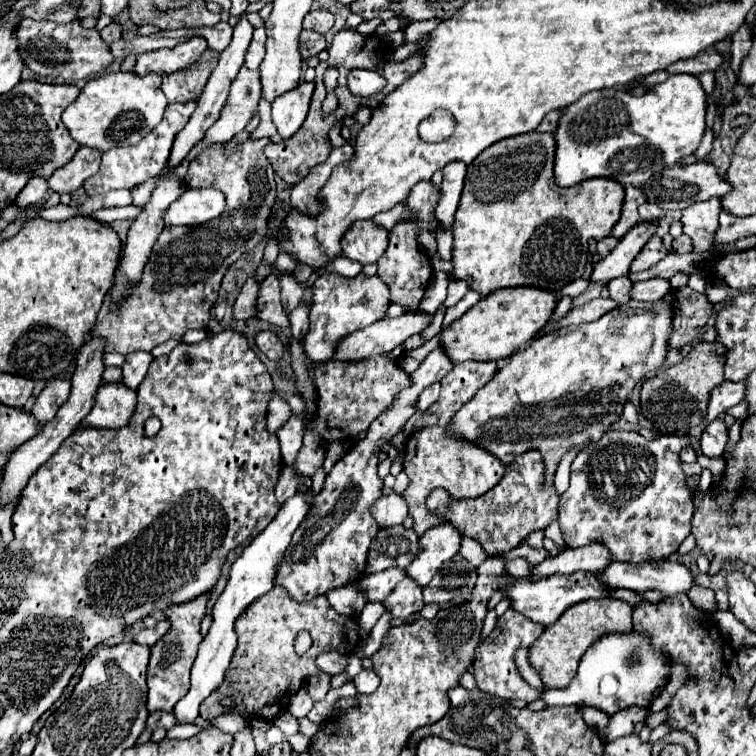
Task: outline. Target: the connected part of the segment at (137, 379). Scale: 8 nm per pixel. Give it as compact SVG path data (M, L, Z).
M136 352L136 354L128 354L124 366L122 366L122 372L124 372L124 378L122 378L122 384L128 386L130 390L136 390L140 386L140 382L144 380L146 372L148 372L148 366L152 362L152 356L150 352Z

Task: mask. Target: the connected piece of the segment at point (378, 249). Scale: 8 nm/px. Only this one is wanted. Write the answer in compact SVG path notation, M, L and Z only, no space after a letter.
M358 220L342 238L342 254L360 264L378 262L388 248L388 230L374 224L374 220Z

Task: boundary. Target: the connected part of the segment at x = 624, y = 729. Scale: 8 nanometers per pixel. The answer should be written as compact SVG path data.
M636 706L616 712L616 714L610 718L610 722L608 722L608 726L604 728L604 732L602 732L604 742L616 740L616 738L626 736L626 734L632 734L634 726L636 726L638 722L644 722L648 716L650 716L650 710L648 710L648 708L636 708Z

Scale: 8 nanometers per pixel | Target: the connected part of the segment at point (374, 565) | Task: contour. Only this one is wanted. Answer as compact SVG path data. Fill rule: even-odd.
M392 526L392 530L380 528L372 546L368 548L366 574L374 574L386 568L404 568L418 552L418 536L404 526Z

